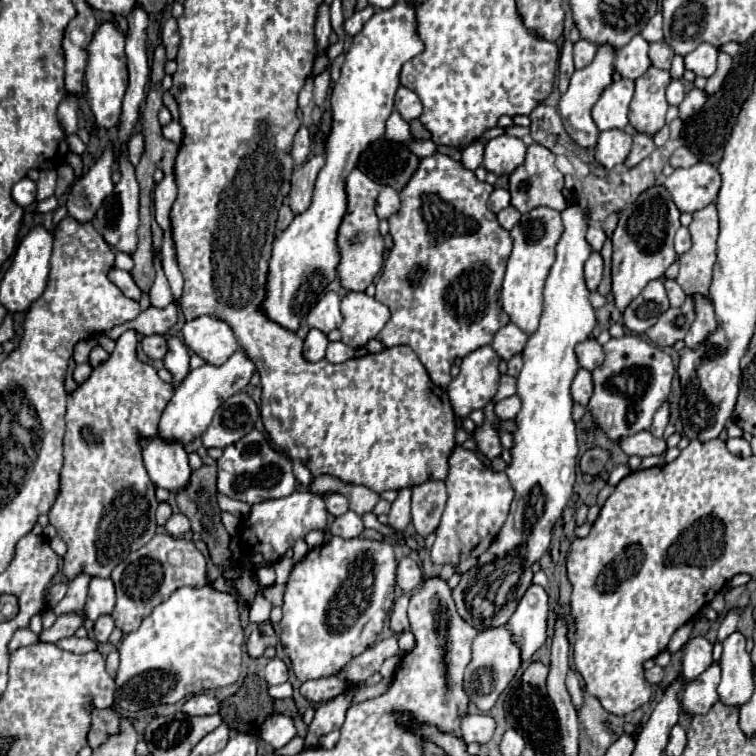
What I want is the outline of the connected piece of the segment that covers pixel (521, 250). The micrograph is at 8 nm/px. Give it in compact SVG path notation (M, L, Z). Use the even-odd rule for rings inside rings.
M536 207L524 213L518 225L514 225L514 229L510 231L514 249L508 259L500 301L502 301L502 309L510 315L510 321L516 323L520 329L524 329L530 335L538 329L538 321L542 315L542 303L544 303L542 299L544 281L554 263L554 247L560 239L560 233L562 233L560 211L550 209L550 207Z

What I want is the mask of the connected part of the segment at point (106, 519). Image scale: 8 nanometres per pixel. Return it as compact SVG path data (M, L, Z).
M136 331L122 333L108 361L98 365L92 375L82 385L78 385L74 393L68 395L64 467L60 471L58 497L48 513L50 523L68 545L64 555L64 575L68 579L82 571L92 577L110 577L112 569L122 563L128 553L140 549L156 535L156 509L160 503L156 499L156 487L142 463L138 435L154 435L158 431L158 419L170 401L174 387L164 383L152 365L138 361L136 347Z

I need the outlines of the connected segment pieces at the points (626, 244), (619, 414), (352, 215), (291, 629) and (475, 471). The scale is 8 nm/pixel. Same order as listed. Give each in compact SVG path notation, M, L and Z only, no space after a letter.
M664 185L648 187L630 207L620 211L618 227L612 235L612 293L620 311L654 279L660 279L674 263L674 235L680 229L680 211L670 201Z
M624 335L618 339L612 337L604 345L604 355L604 363L592 371L594 395L588 409L592 419L598 421L598 429L602 429L610 441L618 443L622 437L630 437L638 431L650 431L656 409L672 391L676 367L670 355L636 335Z
M354 169L346 177L346 195L348 195L348 209L344 213L342 225L338 227L338 251L340 251L340 261L338 261L338 277L344 289L364 293L368 285L374 281L378 271L382 269L384 263L384 237L378 231L378 217L374 213L376 199L380 193L380 185L368 179L362 171Z
M332 537L326 545L320 545L296 563L290 579L286 583L282 621L280 621L280 641L286 655L292 661L296 677L304 683L310 679L338 675L354 657L364 653L382 631L382 621L394 603L394 579L396 579L396 559L388 539L342 539Z
M460 445L450 455L450 473L444 483L448 489L448 503L430 555L434 563L458 565L466 557L480 557L490 547L490 541L494 541L498 529L508 517L514 487L510 485L506 473L494 473L478 459L474 451L466 451Z

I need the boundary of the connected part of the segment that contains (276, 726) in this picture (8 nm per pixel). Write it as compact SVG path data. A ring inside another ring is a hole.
M272 713L260 727L260 737L274 749L282 749L284 745L288 745L294 739L294 735L296 735L294 719L282 713Z

